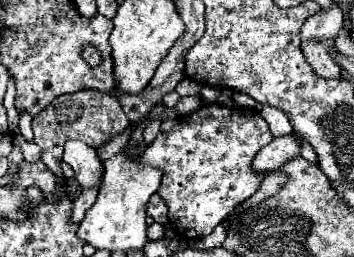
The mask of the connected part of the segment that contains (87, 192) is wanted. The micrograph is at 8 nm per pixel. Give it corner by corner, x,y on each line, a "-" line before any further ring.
90,187
90,189
82,189
82,193
78,195
78,199
74,199
74,205
72,205
72,219
74,221
82,221
84,219
84,213
94,205
96,201
96,195
98,195
98,189
96,187

